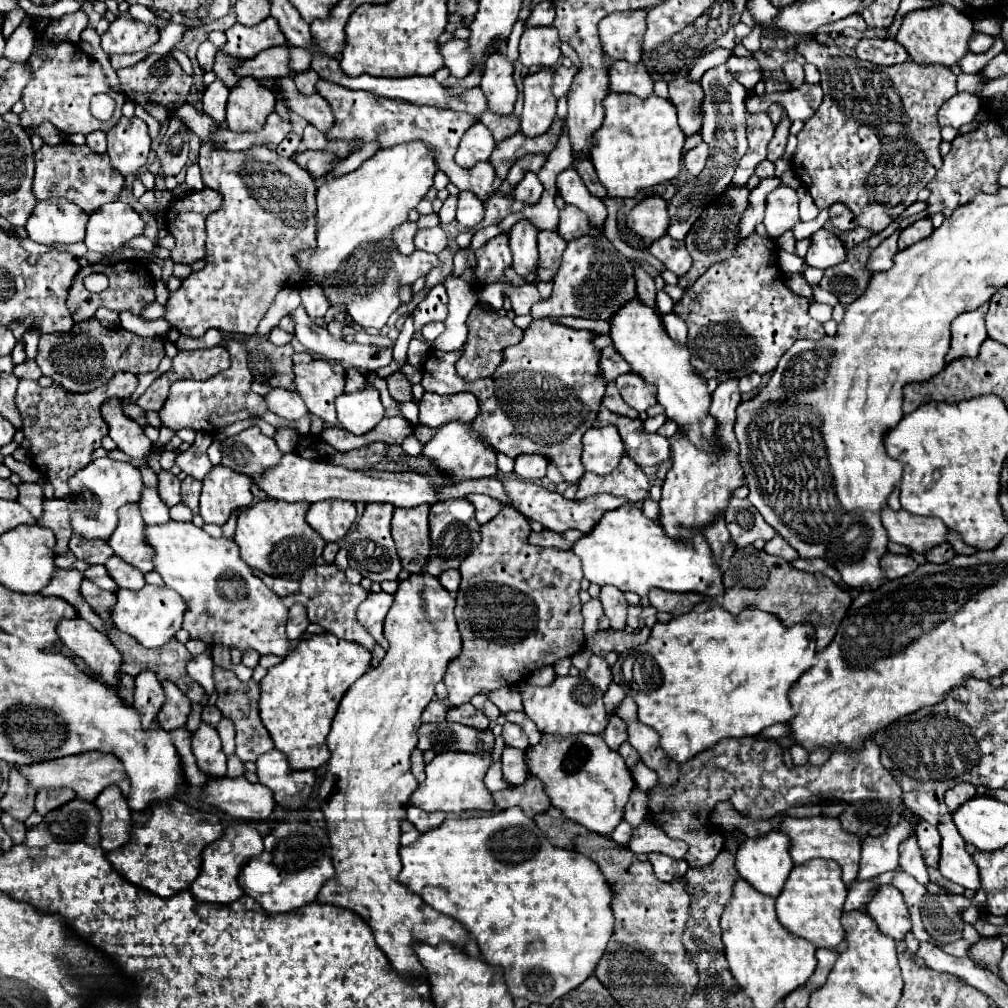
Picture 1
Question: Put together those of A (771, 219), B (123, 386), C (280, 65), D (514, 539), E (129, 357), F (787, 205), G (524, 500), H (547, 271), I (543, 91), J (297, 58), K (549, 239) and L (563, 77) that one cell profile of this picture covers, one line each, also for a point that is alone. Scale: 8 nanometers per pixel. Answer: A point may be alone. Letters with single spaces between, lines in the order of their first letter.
A F
B
C
D
E
G
H K
I
J
L

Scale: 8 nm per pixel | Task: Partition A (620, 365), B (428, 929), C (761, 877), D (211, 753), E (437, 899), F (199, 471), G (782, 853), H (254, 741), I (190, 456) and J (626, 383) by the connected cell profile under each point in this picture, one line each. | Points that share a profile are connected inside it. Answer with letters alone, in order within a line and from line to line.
A
B
C G
D
E
F I
H
J

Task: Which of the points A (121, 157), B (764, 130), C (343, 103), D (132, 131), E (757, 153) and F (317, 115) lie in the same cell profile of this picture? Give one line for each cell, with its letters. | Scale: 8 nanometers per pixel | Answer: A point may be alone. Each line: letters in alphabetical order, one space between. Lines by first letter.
A D
B E
C
F

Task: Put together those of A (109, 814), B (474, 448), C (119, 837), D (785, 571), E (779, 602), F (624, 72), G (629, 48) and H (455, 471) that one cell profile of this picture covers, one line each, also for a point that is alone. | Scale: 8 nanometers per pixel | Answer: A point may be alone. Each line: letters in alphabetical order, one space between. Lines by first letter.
A C
B H
D E
F
G

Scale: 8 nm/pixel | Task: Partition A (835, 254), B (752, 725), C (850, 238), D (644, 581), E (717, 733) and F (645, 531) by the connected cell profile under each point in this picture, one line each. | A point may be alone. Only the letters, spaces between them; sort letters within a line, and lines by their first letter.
A
B E
C
D F

